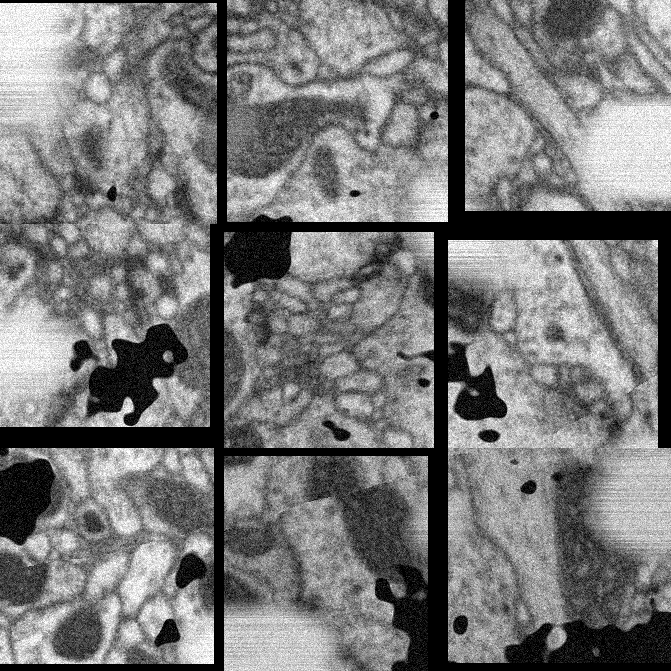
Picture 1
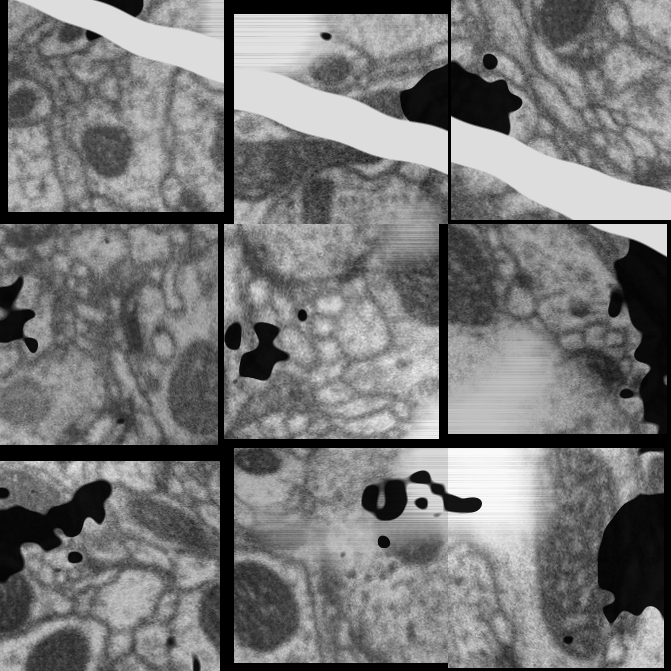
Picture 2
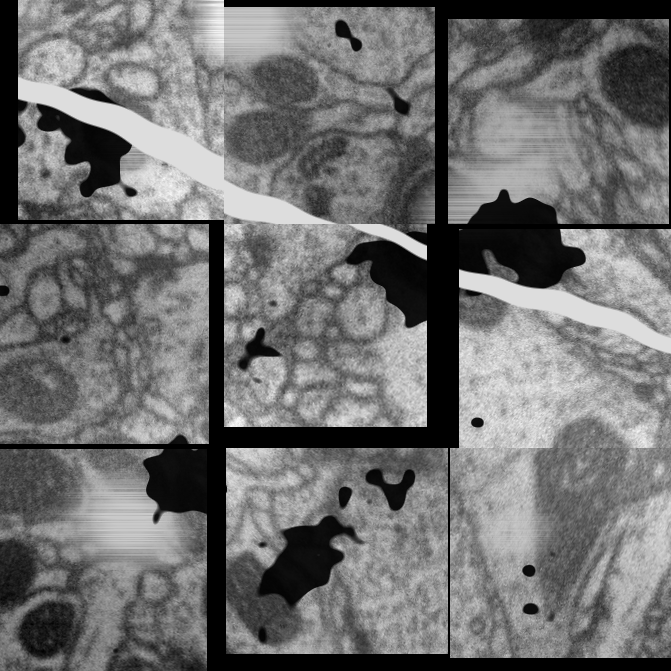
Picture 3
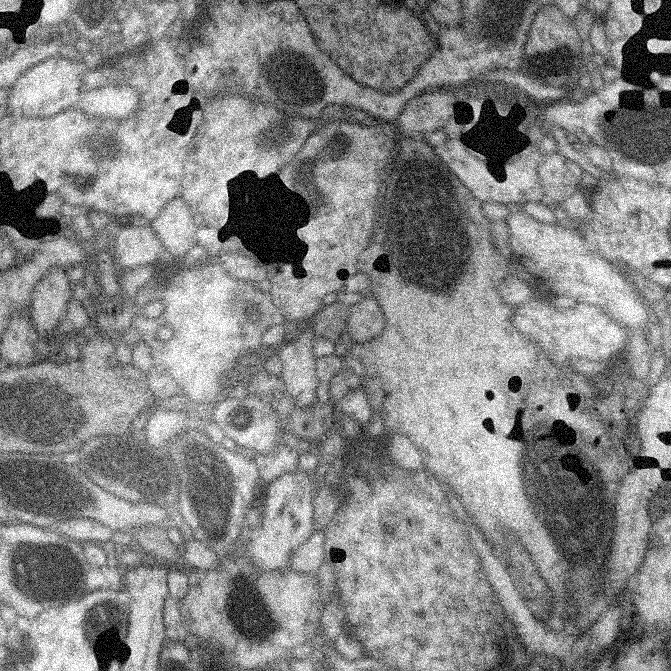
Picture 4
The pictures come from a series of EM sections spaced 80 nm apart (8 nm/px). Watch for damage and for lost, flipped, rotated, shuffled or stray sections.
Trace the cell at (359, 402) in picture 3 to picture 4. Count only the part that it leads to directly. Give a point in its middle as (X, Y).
(356, 405)

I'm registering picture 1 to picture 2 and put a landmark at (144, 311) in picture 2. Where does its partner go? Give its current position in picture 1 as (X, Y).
(145, 275)

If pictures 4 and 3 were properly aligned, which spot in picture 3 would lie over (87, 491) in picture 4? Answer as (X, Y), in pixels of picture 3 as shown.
(65, 481)

